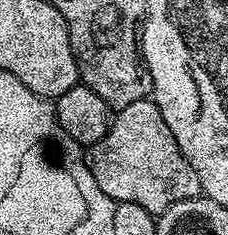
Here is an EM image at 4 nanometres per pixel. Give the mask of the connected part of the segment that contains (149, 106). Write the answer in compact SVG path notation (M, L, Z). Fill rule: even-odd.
M154 99L129 102L129 106L118 109L110 121L106 134L94 144L89 154L91 154L89 167L97 186L101 186L101 190L118 203L137 203L152 214L158 214L169 210L169 206L177 202L185 202L200 195L197 174L193 166L189 166L185 154L181 154L173 134L169 134L169 126L165 126L165 118L161 118L161 110L155 105Z

